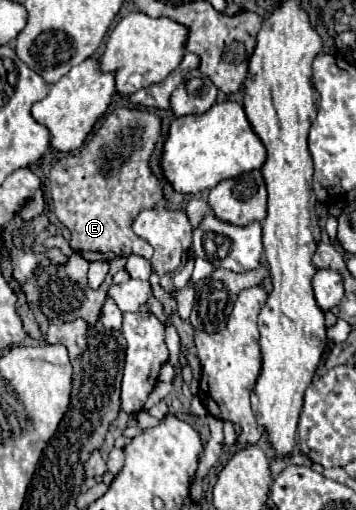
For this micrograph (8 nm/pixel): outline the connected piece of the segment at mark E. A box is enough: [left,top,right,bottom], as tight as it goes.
[48,106,164,262]

